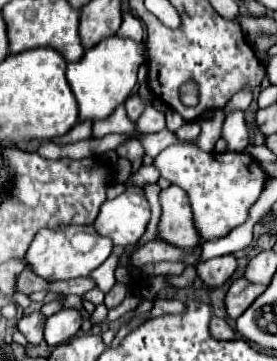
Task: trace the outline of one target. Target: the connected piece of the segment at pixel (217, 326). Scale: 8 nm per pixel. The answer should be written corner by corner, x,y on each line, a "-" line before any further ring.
214,317
212,323
210,323
210,333
216,337
216,339
224,339
224,341
230,341
234,339
234,329
220,317

